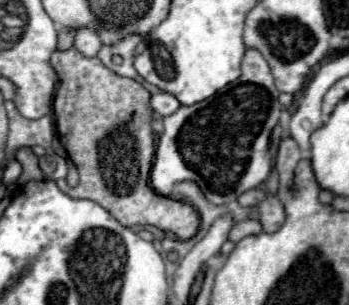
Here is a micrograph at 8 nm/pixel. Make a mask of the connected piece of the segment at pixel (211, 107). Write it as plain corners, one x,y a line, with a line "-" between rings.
247,49
241,63
241,77
235,83
163,119
165,133
155,151
151,187
161,195
171,195
175,183
197,181
211,203
225,205
235,201
269,177
269,143
279,115
279,91
273,83
271,69
257,49

